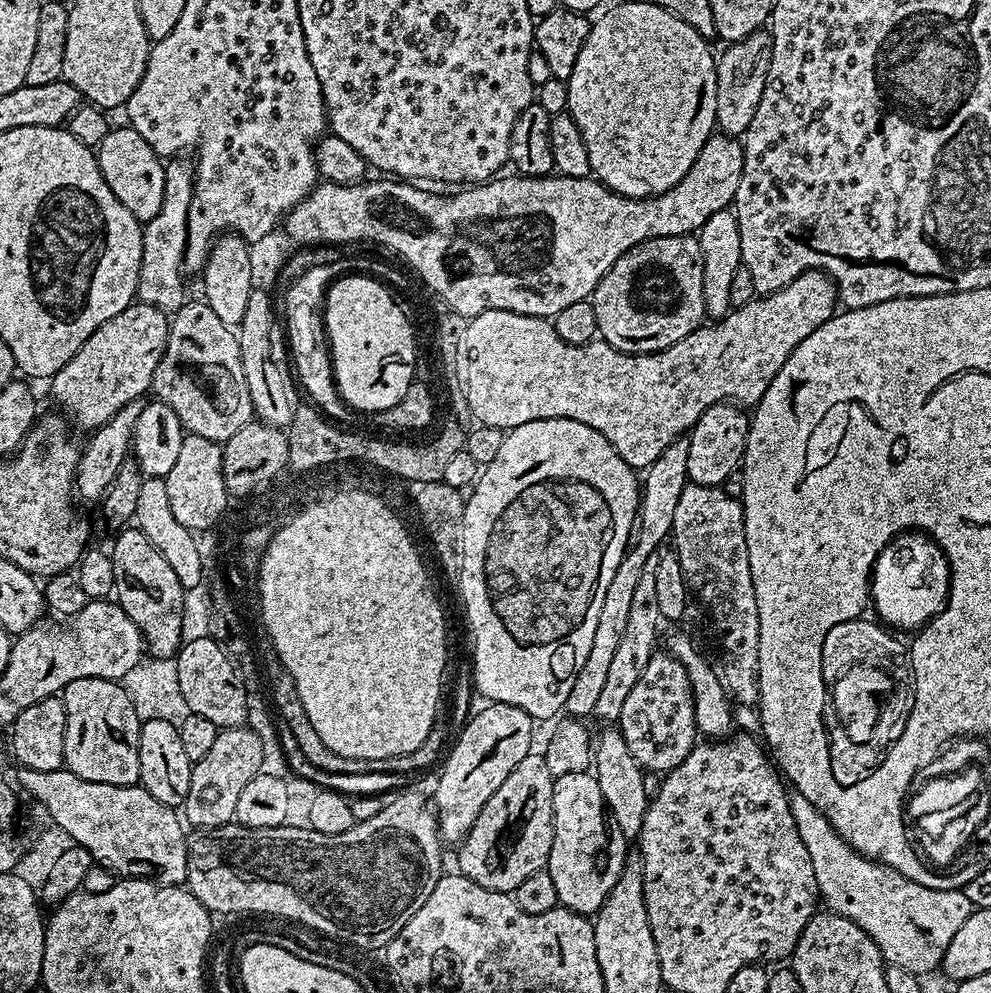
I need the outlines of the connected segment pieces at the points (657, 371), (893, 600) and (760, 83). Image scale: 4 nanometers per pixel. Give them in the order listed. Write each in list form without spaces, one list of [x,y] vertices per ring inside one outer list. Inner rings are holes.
[[[803,272],[798,278],[794,278],[794,282],[790,282],[782,290],[772,292],[769,296],[759,297],[750,301],[746,306],[729,311],[727,316],[717,319],[712,322],[712,325],[709,323],[707,326],[696,328],[690,334],[686,334],[686,338],[674,342],[674,346],[670,346],[661,352],[645,352],[643,354],[620,352],[618,349],[610,347],[603,338],[591,340],[589,344],[567,344],[562,342],[562,338],[558,338],[555,327],[543,316],[514,314],[510,310],[486,310],[482,314],[471,317],[468,320],[468,329],[466,330],[466,347],[469,351],[468,398],[470,410],[480,424],[505,430],[511,430],[535,420],[556,420],[557,418],[577,420],[594,430],[598,430],[598,434],[602,434],[612,443],[614,450],[631,468],[643,470],[651,466],[654,458],[658,458],[658,454],[662,454],[662,450],[666,450],[666,446],[670,446],[670,442],[681,439],[685,433],[694,427],[696,420],[710,406],[725,402],[735,402],[740,406],[759,404],[762,394],[766,394],[774,374],[778,374],[778,370],[782,370],[786,358],[796,349],[798,342],[802,342],[802,338],[814,334],[814,330],[818,330],[818,326],[822,326],[822,322],[830,319],[837,308],[836,283],[824,272]]]
[[[920,532],[900,533],[883,548],[872,569],[870,600],[879,621],[910,632],[943,611],[951,591],[951,568],[943,548]]]
[[[768,30],[746,34],[746,38],[731,41],[725,48],[716,61],[716,128],[725,136],[740,138],[750,126],[758,102],[762,102],[762,90],[766,90],[772,34]]]

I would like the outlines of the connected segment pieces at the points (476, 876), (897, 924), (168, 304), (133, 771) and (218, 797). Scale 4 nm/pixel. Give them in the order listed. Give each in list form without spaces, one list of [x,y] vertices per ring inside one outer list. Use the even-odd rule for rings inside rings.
[[[533,750],[528,753],[518,766],[494,790],[490,802],[482,806],[474,826],[468,831],[468,837],[459,845],[460,868],[459,875],[478,882],[478,886],[486,886],[488,892],[515,893],[522,881],[530,878],[530,874],[545,871],[552,845],[552,799],[554,798],[554,779],[549,767],[546,766],[546,758],[539,751]]]
[[[792,790],[788,793],[788,801],[790,810],[794,814],[794,826],[798,826],[798,834],[802,834],[802,842],[806,842],[810,862],[814,862],[821,901],[842,918],[850,918],[850,922],[862,926],[862,930],[866,930],[866,934],[874,938],[878,950],[889,965],[917,974],[932,972],[935,968],[937,971],[943,965],[946,946],[950,946],[954,934],[958,934],[962,922],[966,922],[966,918],[970,918],[974,910],[970,898],[966,898],[964,891],[959,887],[931,888],[918,886],[918,882],[910,882],[910,878],[898,874],[898,870],[873,862],[869,857],[851,848],[834,830],[832,823],[812,805],[810,798],[802,798],[802,794]]]
[[[168,162],[164,164],[164,185],[162,186],[162,210],[158,210],[158,214],[154,214],[154,218],[150,218],[144,225],[144,237],[142,238],[142,266],[140,267],[140,277],[138,278],[138,286],[136,294],[138,300],[144,304],[157,307],[158,310],[171,314],[177,312],[181,306],[186,303],[186,295],[184,296],[184,279],[186,273],[184,270],[184,255],[186,254],[186,230],[188,229],[188,219],[190,218],[190,198],[194,198],[194,182],[196,181],[196,173],[193,165],[188,164],[172,164],[176,162]]]
[[[75,679],[60,699],[67,714],[64,763],[78,778],[99,784],[132,786],[140,778],[140,720],[123,685],[108,679]]]
[[[248,726],[221,728],[206,758],[193,763],[190,794],[186,794],[182,805],[183,819],[189,825],[192,823],[196,830],[220,828],[223,824],[233,823],[242,789],[264,767],[264,744],[258,733],[251,732]]]

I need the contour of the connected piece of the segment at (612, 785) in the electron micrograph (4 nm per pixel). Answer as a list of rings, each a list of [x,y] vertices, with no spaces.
[[[608,726],[600,737],[594,740],[594,775],[598,786],[602,789],[604,805],[608,807],[608,815],[611,823],[622,830],[625,840],[632,842],[637,839],[642,830],[642,818],[648,809],[650,793],[646,790],[643,781],[645,770],[635,760],[634,755],[630,754],[630,749],[626,746],[619,727]]]

